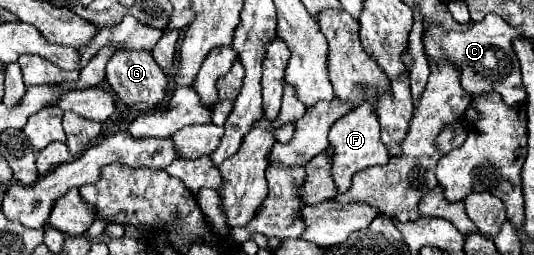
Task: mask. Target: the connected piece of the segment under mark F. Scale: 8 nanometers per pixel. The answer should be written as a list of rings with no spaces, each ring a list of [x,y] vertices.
[[[364,103],[356,109],[352,109],[348,115],[338,119],[330,127],[330,145],[334,147],[334,157],[332,157],[332,177],[340,193],[348,191],[350,181],[356,171],[362,171],[370,165],[384,165],[388,163],[390,155],[386,145],[380,141],[380,125],[378,125],[378,115],[372,109],[372,103]]]

